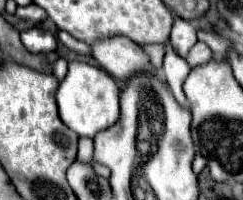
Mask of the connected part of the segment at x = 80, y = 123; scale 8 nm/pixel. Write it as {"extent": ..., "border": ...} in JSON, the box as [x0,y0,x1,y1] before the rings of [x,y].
{"extent":[55,61,119,137],"border":[[[71,61],[65,79],[59,83],[55,101],[59,107],[61,121],[73,129],[79,137],[93,137],[97,131],[111,127],[111,123],[119,117],[119,87],[111,75],[107,75],[101,67]]]}

